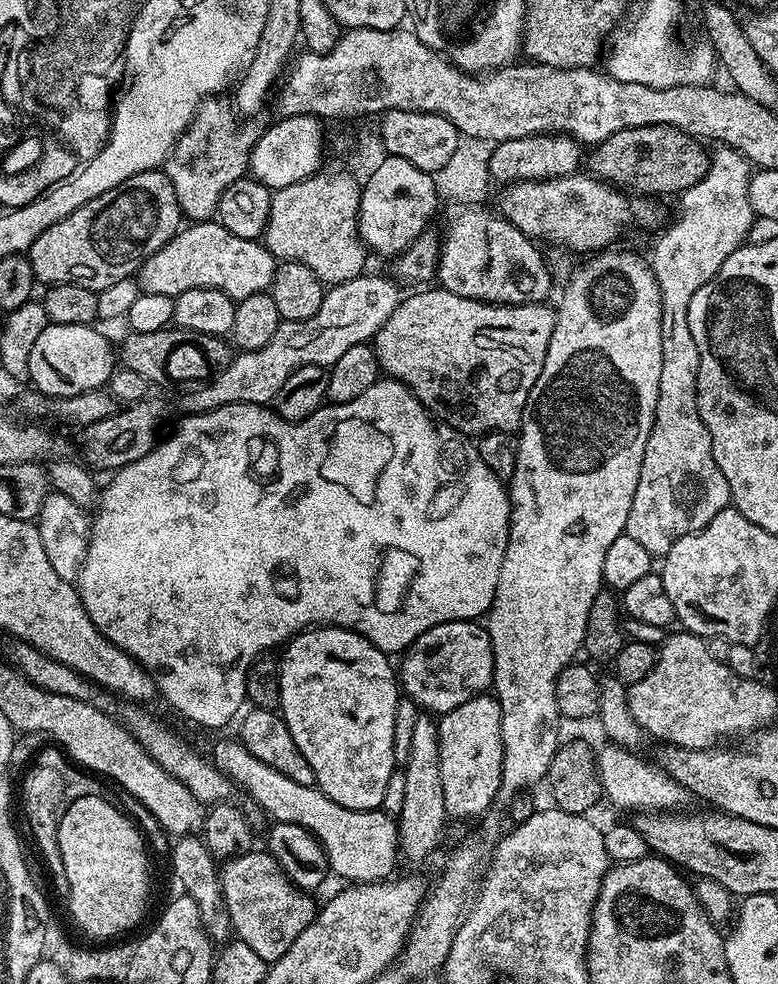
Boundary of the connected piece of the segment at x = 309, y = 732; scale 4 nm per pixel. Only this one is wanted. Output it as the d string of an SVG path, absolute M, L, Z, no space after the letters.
M313 626L293 636L283 649L284 657L279 657L278 671L280 673L280 706L279 715L283 716L286 726L290 730L290 738L294 738L294 746L302 750L302 758L310 762L310 770L314 770L315 787L326 793L338 806L346 806L350 810L371 812L379 809L384 802L386 782L390 782L390 774L397 771L398 765L394 758L394 710L398 706L402 695L401 685L398 683L398 672L391 664L389 653L376 648L364 636L359 636L350 628L335 626Z

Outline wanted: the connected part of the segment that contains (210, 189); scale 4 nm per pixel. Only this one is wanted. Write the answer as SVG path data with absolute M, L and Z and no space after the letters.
M219 95L209 96L203 100L196 113L192 115L192 121L184 129L184 133L177 138L176 145L168 153L168 159L162 165L164 175L170 178L174 186L174 194L178 198L178 206L181 213L192 222L208 222L217 215L217 208L223 192L234 182L238 182L249 171L248 163L252 148L258 142L262 131L261 125L256 125L255 119L248 118L241 122L233 105L228 104Z

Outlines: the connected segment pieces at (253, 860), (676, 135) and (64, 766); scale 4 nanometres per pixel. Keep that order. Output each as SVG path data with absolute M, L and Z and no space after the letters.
M253 850L225 859L219 873L224 905L230 914L235 939L246 942L246 946L251 946L258 953L258 958L269 962L282 958L282 954L286 954L286 950L290 950L290 946L296 941L298 934L302 934L302 930L306 930L306 926L310 926L312 919L316 916L318 904L308 897L311 895L307 891L301 890L293 884L292 879L285 874L282 866L278 866L272 853L267 850L261 850L261 852Z
M642 126L618 130L587 153L587 171L617 190L644 196L668 196L685 192L703 178L710 163L705 145L674 126Z
M47 746L36 753L23 773L24 812L28 815L28 828L36 839L36 848L44 855L44 864L48 867L48 876L60 894L67 893L66 870L62 870L62 854L58 850L58 826L62 814L78 798L83 796L104 796L106 790L99 784L95 775L77 766L59 747Z

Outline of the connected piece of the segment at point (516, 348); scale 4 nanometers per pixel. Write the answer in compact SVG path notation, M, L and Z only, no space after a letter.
M432 287L413 291L416 292L413 296L405 295L394 314L390 314L377 330L374 347L383 375L406 385L429 412L445 412L449 416L445 417L458 422L460 431L469 438L479 438L485 432L515 433L520 426L526 398L534 382L538 382L538 374L542 374L546 362L546 350L554 334L555 311L551 307L548 309L549 305L544 302L485 304L459 297L447 288Z

